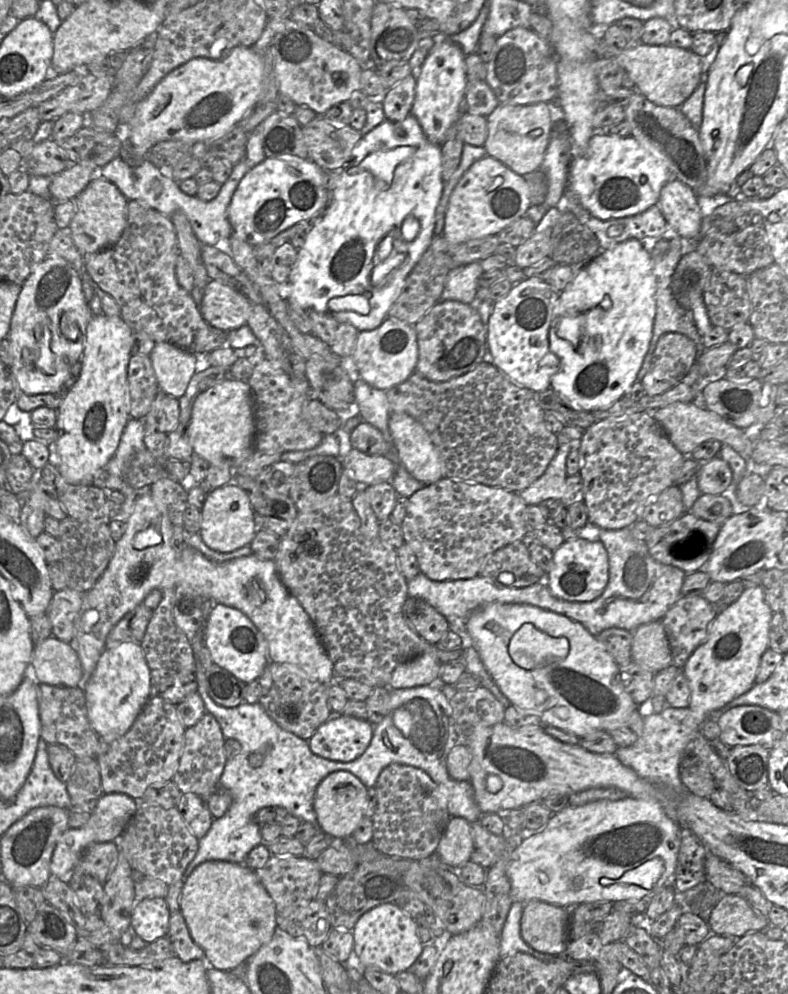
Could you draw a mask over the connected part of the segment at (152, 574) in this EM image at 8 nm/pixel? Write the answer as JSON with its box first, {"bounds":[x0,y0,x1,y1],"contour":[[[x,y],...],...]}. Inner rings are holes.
{"bounds":[70,494,334,686],"contour":[[[151,494],[137,496],[134,511],[127,519],[126,529],[122,537],[116,541],[108,566],[83,597],[82,607],[75,623],[75,635],[70,642],[77,652],[83,675],[81,685],[84,686],[95,669],[97,661],[106,647],[106,638],[113,626],[129,611],[142,604],[144,598],[153,589],[189,586],[198,594],[217,603],[234,607],[242,611],[263,634],[268,643],[269,661],[288,664],[304,672],[309,678],[323,684],[334,682],[333,663],[329,658],[314,623],[303,609],[299,601],[284,586],[277,573],[273,560],[261,559],[255,554],[215,562],[206,558],[199,550],[185,541],[178,542],[173,535],[173,526],[167,512],[160,511]]]}

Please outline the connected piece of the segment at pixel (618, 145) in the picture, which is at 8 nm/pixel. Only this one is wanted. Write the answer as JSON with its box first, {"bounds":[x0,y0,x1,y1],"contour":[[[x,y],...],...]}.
{"bounds":[568,133,672,220],"contour":[[[595,133],[591,136],[586,150],[571,161],[568,191],[591,215],[601,220],[609,220],[634,216],[658,205],[662,187],[672,178],[666,157],[646,140],[638,140],[632,135],[621,137]]]}

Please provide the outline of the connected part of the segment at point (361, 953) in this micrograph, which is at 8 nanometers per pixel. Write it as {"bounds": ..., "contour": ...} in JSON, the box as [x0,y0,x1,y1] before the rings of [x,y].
{"bounds":[353,903,423,976],"contour":[[[384,903],[364,913],[353,930],[354,957],[362,967],[376,966],[381,971],[395,976],[407,971],[423,951],[416,921],[396,903]]]}

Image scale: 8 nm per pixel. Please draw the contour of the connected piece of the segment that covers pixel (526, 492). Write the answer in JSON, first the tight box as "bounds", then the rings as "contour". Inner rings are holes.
{"bounds":[519,443,572,505],"contour":[[[570,443],[559,444],[557,453],[545,472],[529,487],[519,492],[527,505],[538,505],[544,500],[553,498],[562,500],[566,492],[566,461],[572,450]]]}

